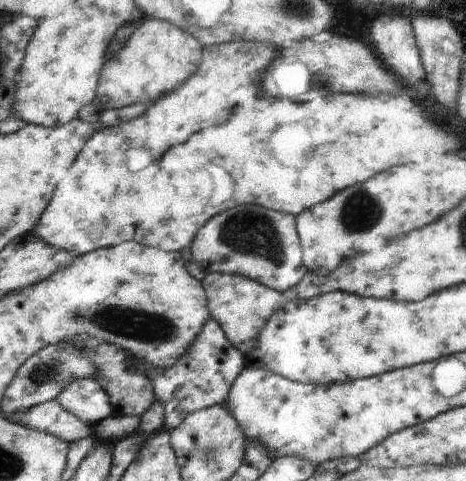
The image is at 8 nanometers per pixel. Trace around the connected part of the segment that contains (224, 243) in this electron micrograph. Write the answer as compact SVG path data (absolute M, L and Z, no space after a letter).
M259 205L216 214L197 231L190 248L193 260L205 272L244 276L279 292L290 290L306 275L294 217Z

